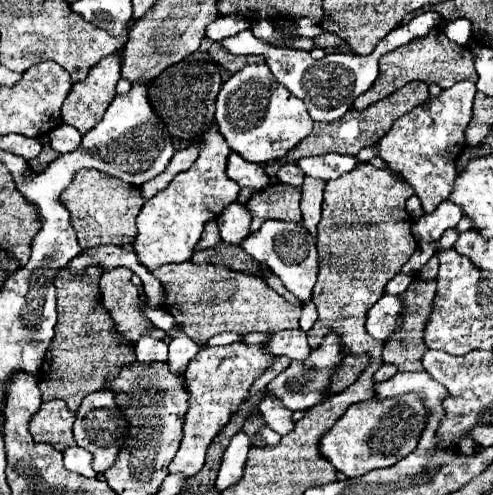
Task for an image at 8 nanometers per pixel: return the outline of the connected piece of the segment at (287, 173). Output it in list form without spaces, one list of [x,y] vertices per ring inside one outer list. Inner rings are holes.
[[[284,163],[284,165],[278,169],[276,177],[278,177],[280,183],[288,183],[288,185],[300,187],[300,185],[302,185],[302,179],[304,179],[304,173],[302,173],[300,167],[296,167],[294,163]]]

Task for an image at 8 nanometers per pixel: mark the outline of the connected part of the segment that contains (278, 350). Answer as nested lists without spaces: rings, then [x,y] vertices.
[[[300,329],[276,331],[268,333],[268,339],[260,343],[266,353],[272,355],[286,355],[290,359],[306,359],[310,353],[310,345],[306,341],[306,333]]]

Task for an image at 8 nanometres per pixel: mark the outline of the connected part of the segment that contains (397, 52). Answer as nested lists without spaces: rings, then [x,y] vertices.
[[[432,29],[426,37],[422,39],[414,39],[398,49],[394,49],[392,53],[386,53],[380,57],[380,75],[376,79],[376,83],[356,99],[354,109],[362,111],[368,105],[392,95],[394,91],[398,91],[400,87],[404,87],[410,81],[424,81],[424,83],[438,83],[442,89],[452,87],[458,81],[476,81],[476,57],[474,53],[458,43],[452,43],[450,39],[446,39],[446,35],[440,29]]]

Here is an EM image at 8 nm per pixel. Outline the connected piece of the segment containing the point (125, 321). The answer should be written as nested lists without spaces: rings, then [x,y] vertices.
[[[114,267],[106,269],[100,279],[100,293],[104,307],[116,321],[116,327],[120,333],[126,335],[128,341],[136,343],[140,335],[150,333],[154,337],[164,339],[164,331],[148,329],[148,321],[142,317],[138,309],[138,289],[132,285],[132,271],[128,267]]]

